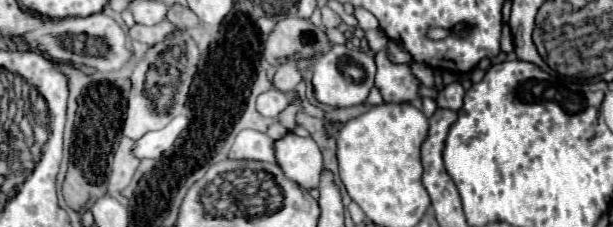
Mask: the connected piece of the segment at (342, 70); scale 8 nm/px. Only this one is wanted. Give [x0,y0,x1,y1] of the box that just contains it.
[312,45,376,109]

